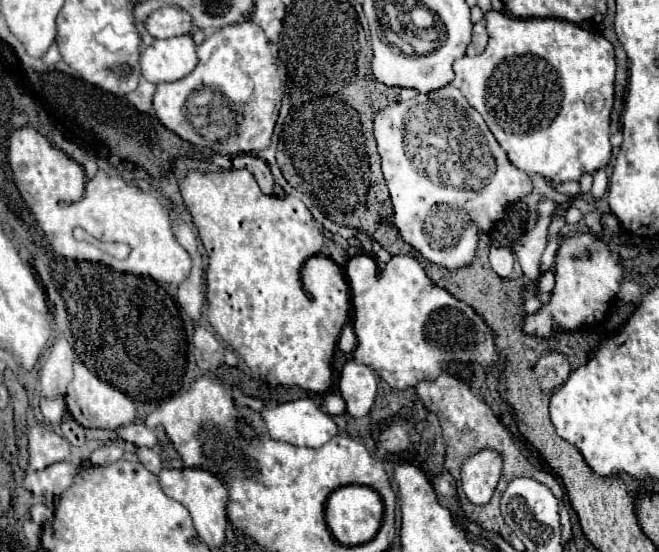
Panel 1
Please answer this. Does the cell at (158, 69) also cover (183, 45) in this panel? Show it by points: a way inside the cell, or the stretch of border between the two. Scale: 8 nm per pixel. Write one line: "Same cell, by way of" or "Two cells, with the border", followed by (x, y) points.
Same cell, by way of (172, 63)

